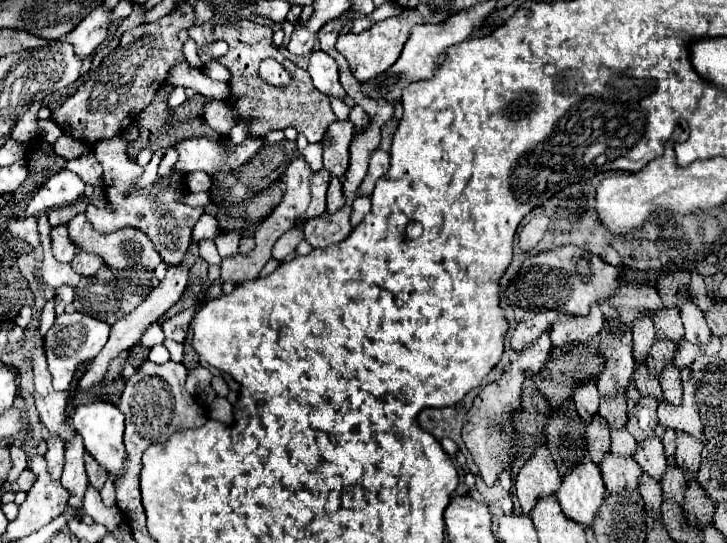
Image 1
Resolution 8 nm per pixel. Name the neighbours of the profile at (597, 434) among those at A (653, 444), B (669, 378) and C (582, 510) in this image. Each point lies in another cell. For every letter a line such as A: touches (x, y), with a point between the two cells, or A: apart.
A: apart
B: apart
C: touches (593, 462)

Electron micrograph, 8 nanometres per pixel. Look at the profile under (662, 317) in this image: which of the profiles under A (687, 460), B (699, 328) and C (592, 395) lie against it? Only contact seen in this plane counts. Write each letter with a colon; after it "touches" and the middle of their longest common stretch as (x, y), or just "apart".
A: apart
B: touches (682, 323)
C: apart

